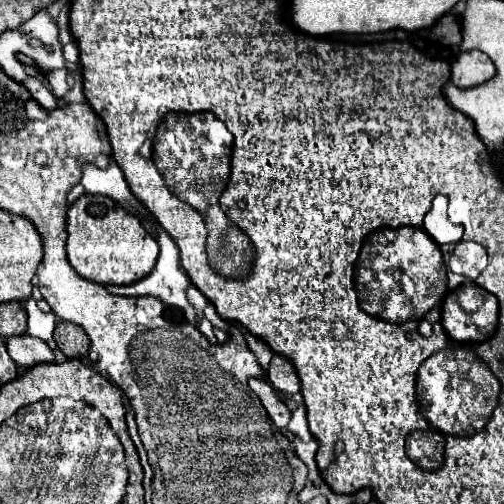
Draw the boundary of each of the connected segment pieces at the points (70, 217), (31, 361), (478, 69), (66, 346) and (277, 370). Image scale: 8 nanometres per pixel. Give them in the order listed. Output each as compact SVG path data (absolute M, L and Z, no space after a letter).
M82 195L66 213L68 261L84 277L102 285L130 285L144 279L156 265L158 243L146 233L136 215L130 215L114 199L104 195Z
M30 335L8 337L6 347L8 347L8 355L14 359L16 365L34 367L38 363L54 361L52 349L44 341L40 341L36 337L30 337Z
M464 51L452 63L450 81L458 87L474 87L490 81L496 75L496 67L488 55L482 51Z
M58 321L54 329L54 341L58 349L68 357L68 359L84 359L88 355L88 335L84 333L82 327L66 321Z
M274 355L272 363L270 363L268 379L270 379L272 387L282 391L282 393L292 395L292 393L300 391L300 381L298 381L298 375L294 371L294 365L280 355Z

